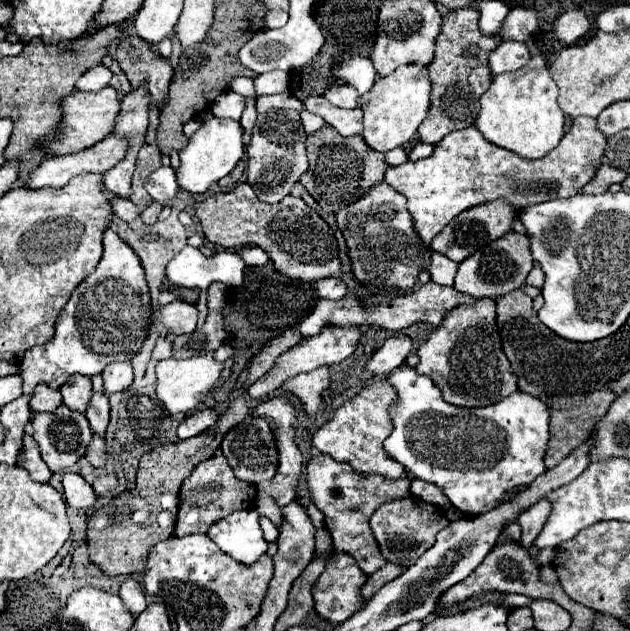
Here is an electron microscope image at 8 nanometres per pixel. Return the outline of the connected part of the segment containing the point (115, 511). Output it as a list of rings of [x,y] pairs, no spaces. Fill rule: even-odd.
[[[243,397],[235,399],[217,419],[213,427],[203,431],[197,437],[179,441],[175,445],[157,445],[155,449],[147,451],[139,459],[137,469],[137,481],[135,489],[125,491],[111,499],[107,505],[93,511],[93,515],[87,521],[87,547],[89,547],[89,559],[93,565],[97,565],[103,573],[117,577],[117,575],[129,575],[129,573],[143,573],[145,571],[145,559],[149,549],[165,541],[173,535],[175,517],[177,517],[177,505],[179,505],[179,487],[183,479],[193,471],[193,467],[209,457],[219,449],[225,433],[243,421],[249,407]]]

